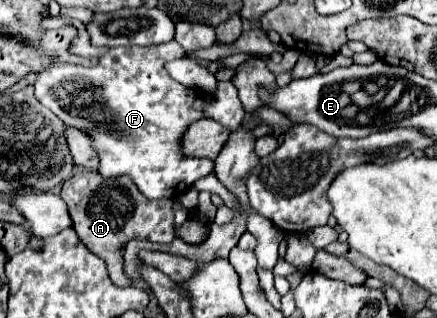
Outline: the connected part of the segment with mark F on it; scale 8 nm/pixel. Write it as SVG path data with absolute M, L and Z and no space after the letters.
M171 39L169 43L163 45L115 47L109 49L103 57L99 57L95 67L53 63L51 67L43 69L35 81L35 97L39 99L39 103L51 109L67 127L79 129L85 135L89 135L93 149L99 155L99 173L103 177L129 175L139 187L139 191L147 195L147 199L171 197L183 191L185 187L191 187L197 179L214 174L215 162L211 159L187 157L181 151L181 139L193 121L199 121L203 117L213 119L213 99L233 99L235 91L235 85L231 81L217 81L215 91L201 93L197 89L183 87L181 83L171 79L163 65L179 57L177 45L179 43Z

